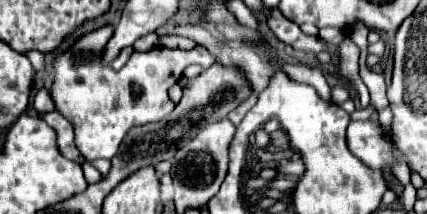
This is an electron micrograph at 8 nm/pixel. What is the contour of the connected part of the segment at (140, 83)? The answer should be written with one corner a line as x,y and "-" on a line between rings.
104,25
96,31
84,33
78,37
72,45
72,49
64,51
56,61
54,61
54,79
48,87
50,97
54,99
56,111
62,113
74,127
74,143
78,151
84,155
84,159
112,159
118,151
120,141
128,133
130,127
134,125
144,125
150,121
160,121
168,113
172,113
174,103
168,97
168,89
180,79
182,71
186,65
192,63
192,57
184,55
180,49
168,49
168,47
156,47
156,59
130,59
120,71
114,71
110,65
102,61
104,47
108,39
112,37
114,25

